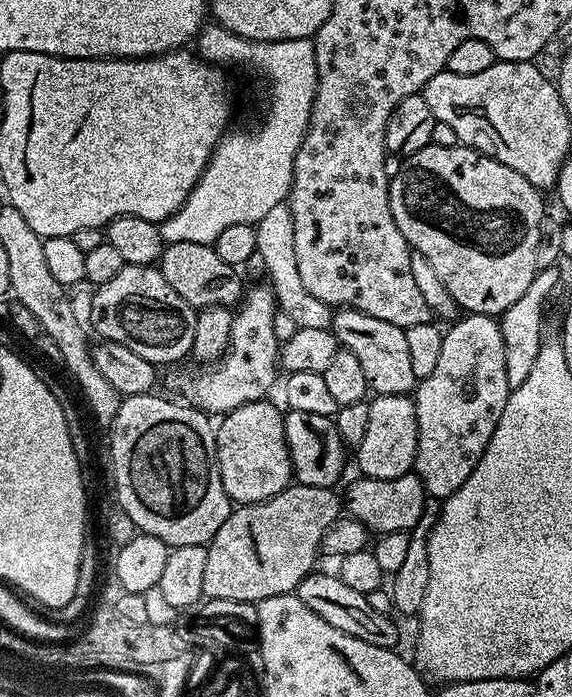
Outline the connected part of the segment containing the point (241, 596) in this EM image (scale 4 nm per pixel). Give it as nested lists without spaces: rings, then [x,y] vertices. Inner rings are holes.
[[[293,483],[269,500],[233,507],[226,522],[218,526],[214,538],[206,545],[208,553],[202,581],[205,597],[210,600],[231,598],[233,602],[256,604],[266,598],[295,593],[296,587],[317,567],[316,555],[321,555],[324,535],[331,530],[335,520],[341,519],[342,500],[336,494],[330,488]]]

